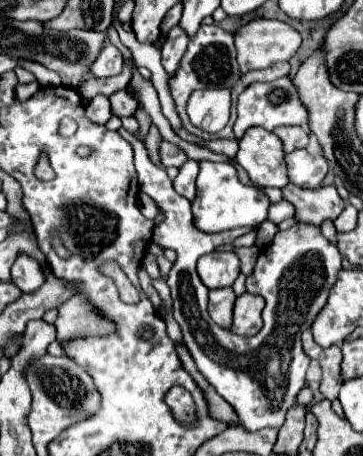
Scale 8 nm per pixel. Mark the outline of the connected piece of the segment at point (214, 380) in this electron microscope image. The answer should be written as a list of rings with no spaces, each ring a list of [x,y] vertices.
[[[122,127],[118,129],[118,133],[134,149],[134,165],[140,181],[140,191],[150,195],[166,213],[164,223],[154,229],[152,241],[164,249],[174,249],[178,253],[176,263],[166,275],[166,283],[172,291],[174,319],[182,329],[184,343],[190,349],[200,373],[218,391],[218,395],[222,395],[234,407],[246,431],[260,431],[266,427],[280,429],[286,421],[286,411],[296,403],[298,391],[306,385],[304,375],[310,359],[302,351],[300,335],[302,329],[308,329],[316,315],[324,309],[328,293],[338,279],[338,271],[342,269],[342,257],[338,249],[320,233],[318,227],[312,225],[294,225],[288,231],[278,231],[272,245],[260,251],[256,267],[246,279],[246,289],[266,299],[262,313],[262,331],[254,337],[222,339],[222,329],[206,329],[206,285],[196,273],[196,261],[217,247],[232,243],[236,237],[248,231],[256,231],[256,227],[238,227],[219,233],[204,233],[196,229],[192,221],[190,201],[178,195],[166,171],[162,167],[156,167],[148,159],[144,143],[140,143]]]

